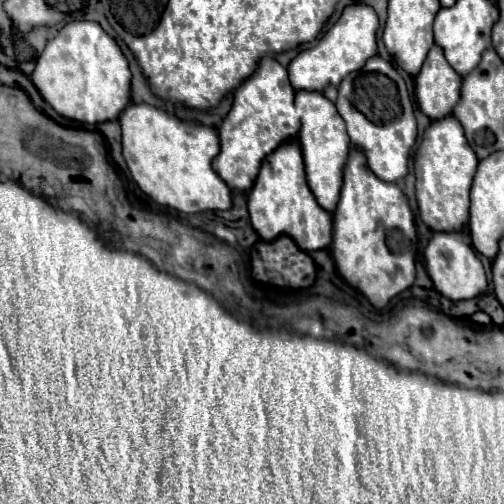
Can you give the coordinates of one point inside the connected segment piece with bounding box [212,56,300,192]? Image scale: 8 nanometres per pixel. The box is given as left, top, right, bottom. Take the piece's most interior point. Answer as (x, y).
(263, 115)

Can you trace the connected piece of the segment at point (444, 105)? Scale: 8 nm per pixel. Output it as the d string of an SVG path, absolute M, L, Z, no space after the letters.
M432 46L416 76L416 100L420 110L430 120L448 116L456 100L460 100L460 84L462 76L446 62L444 50Z

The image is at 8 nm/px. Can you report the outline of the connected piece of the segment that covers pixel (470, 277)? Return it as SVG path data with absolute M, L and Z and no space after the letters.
M434 232L426 250L426 270L440 294L444 294L450 300L470 300L478 294L482 294L488 286L484 266L480 258L474 254L472 246L464 242L462 232Z

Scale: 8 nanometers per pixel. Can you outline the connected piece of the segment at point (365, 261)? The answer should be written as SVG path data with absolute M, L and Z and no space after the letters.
M350 146L348 162L344 168L344 184L338 206L334 210L334 240L330 246L336 268L346 282L358 288L376 308L384 308L390 298L410 288L414 282L414 254L394 254L386 244L386 230L398 228L408 236L416 236L414 216L404 192L392 184L374 176L368 168L366 154Z

